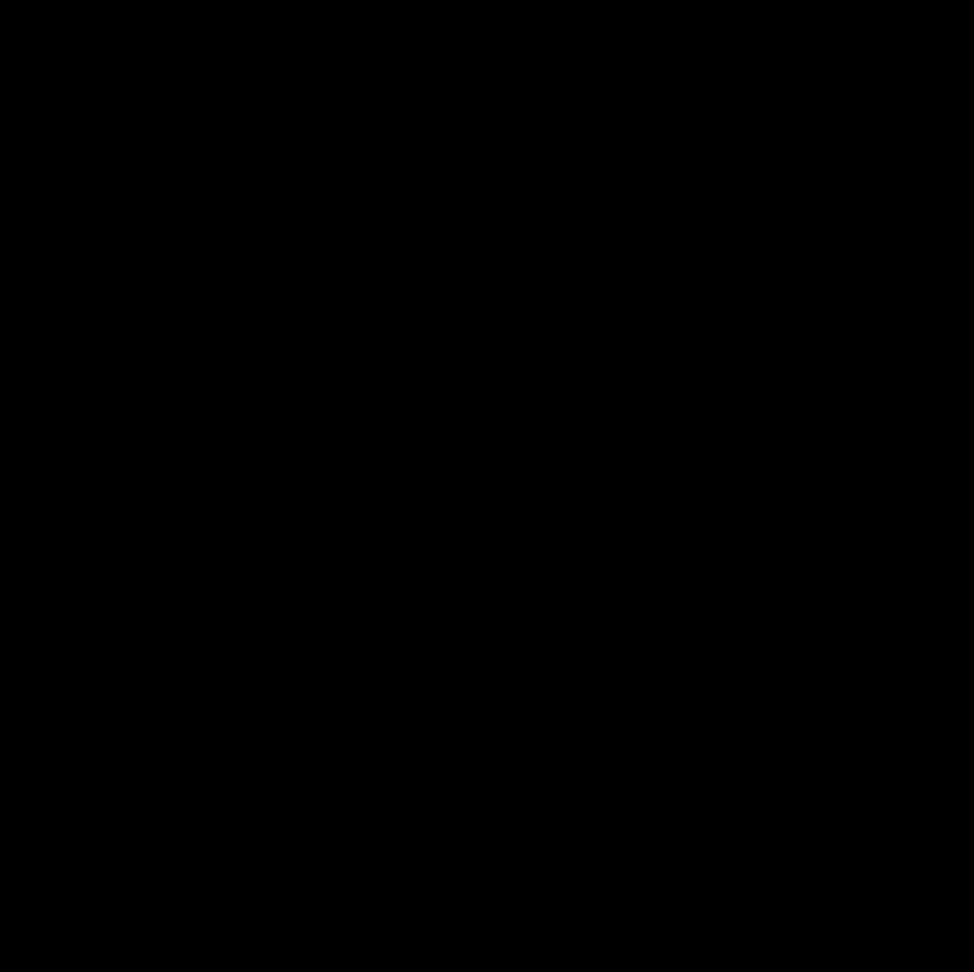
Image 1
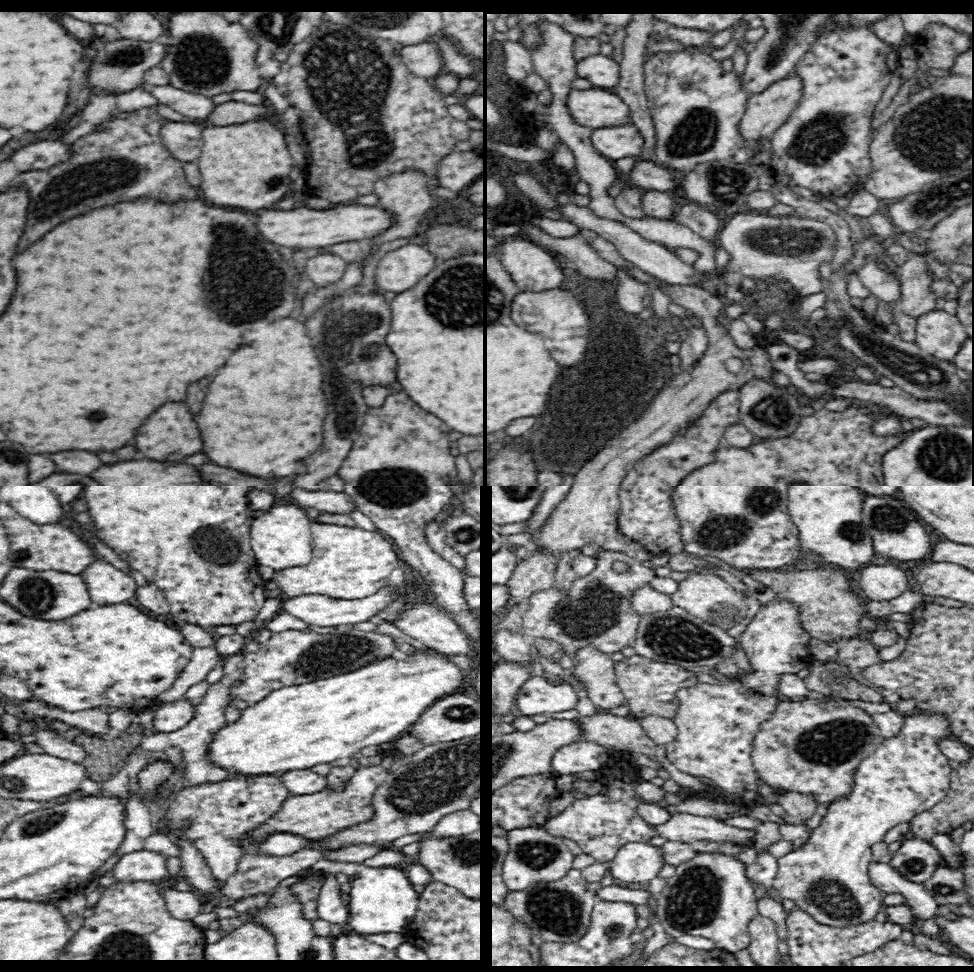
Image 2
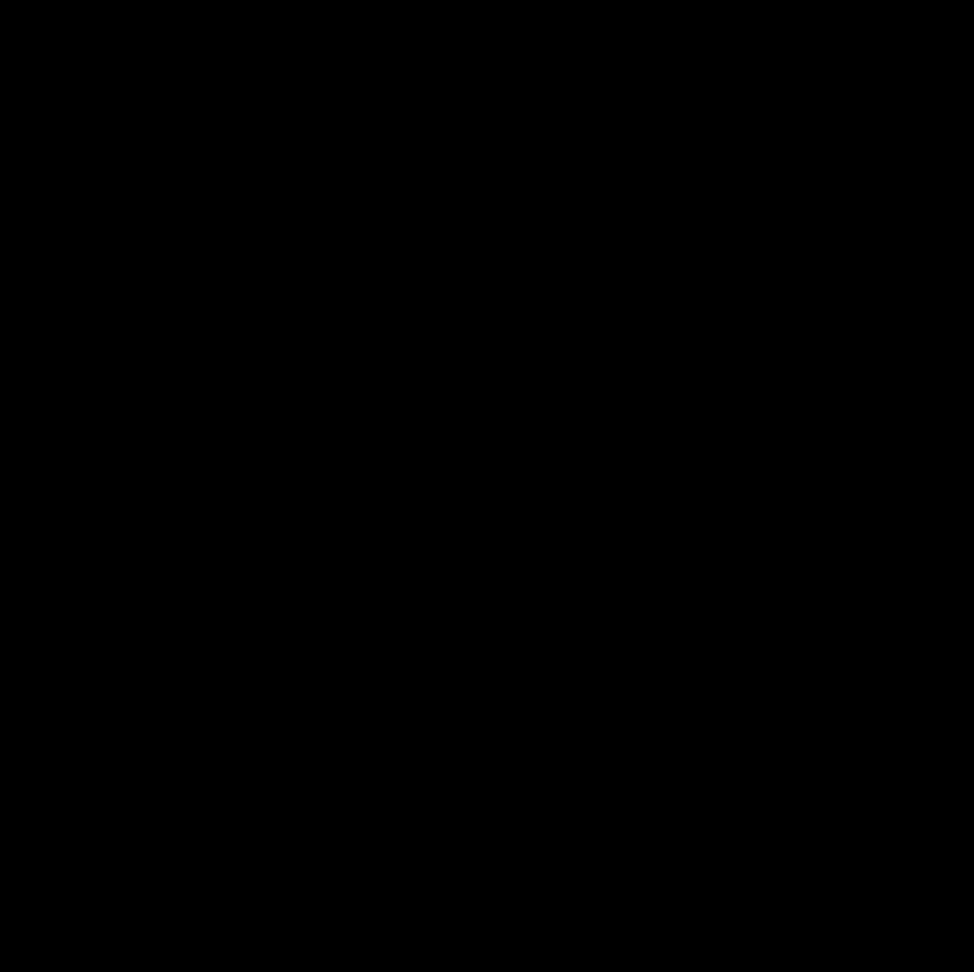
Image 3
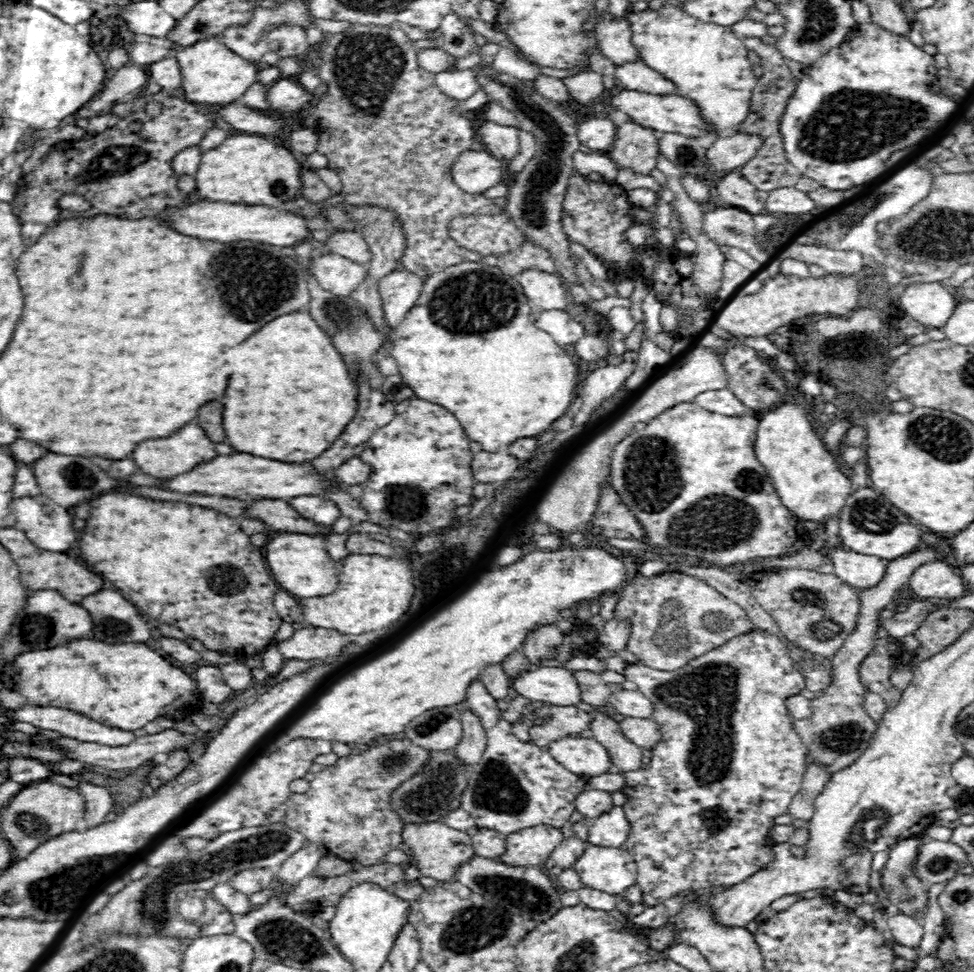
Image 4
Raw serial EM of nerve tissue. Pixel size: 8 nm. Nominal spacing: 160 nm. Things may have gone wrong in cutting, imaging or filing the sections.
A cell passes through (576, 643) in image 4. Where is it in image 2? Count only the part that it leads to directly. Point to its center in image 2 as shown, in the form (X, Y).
(596, 610)

